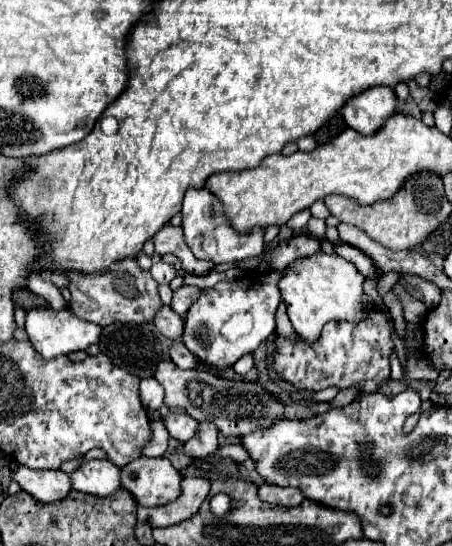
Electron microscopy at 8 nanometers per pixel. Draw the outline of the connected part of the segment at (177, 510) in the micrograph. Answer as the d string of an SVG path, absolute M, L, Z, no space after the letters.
M186 476L182 480L182 494L178 500L156 508L138 506L138 522L144 520L146 524L150 524L150 528L164 528L188 520L192 514L198 512L208 492L210 492L210 482L206 478Z

